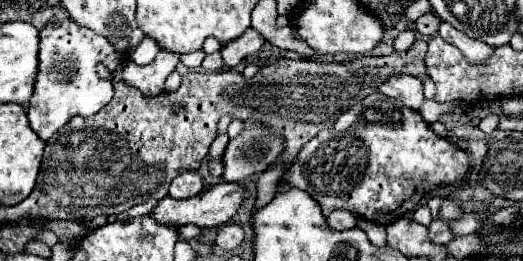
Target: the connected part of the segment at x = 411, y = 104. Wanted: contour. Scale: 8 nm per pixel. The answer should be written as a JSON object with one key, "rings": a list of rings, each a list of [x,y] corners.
{"rings":[[[413,76],[391,78],[391,80],[387,80],[385,84],[379,86],[379,92],[383,92],[385,96],[401,100],[411,110],[419,110],[421,104],[425,102],[423,84],[421,84],[421,80],[417,80]]]}

